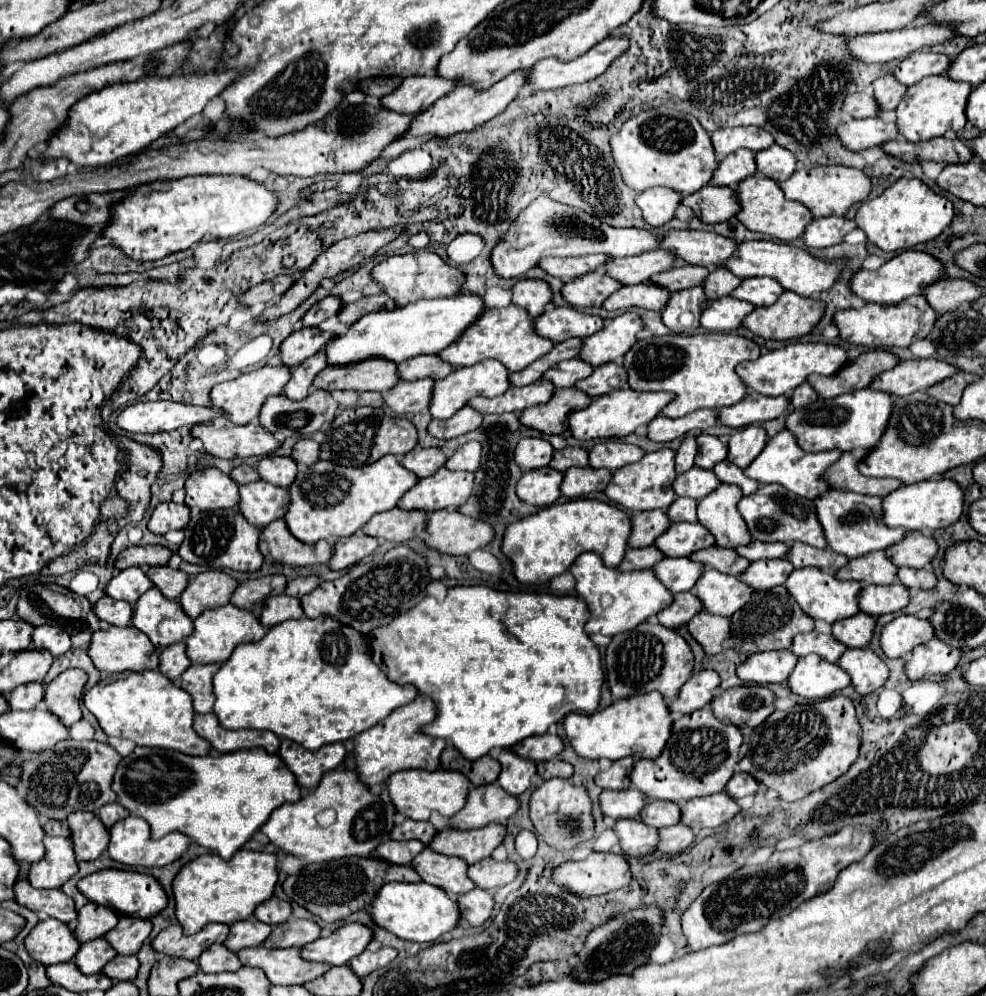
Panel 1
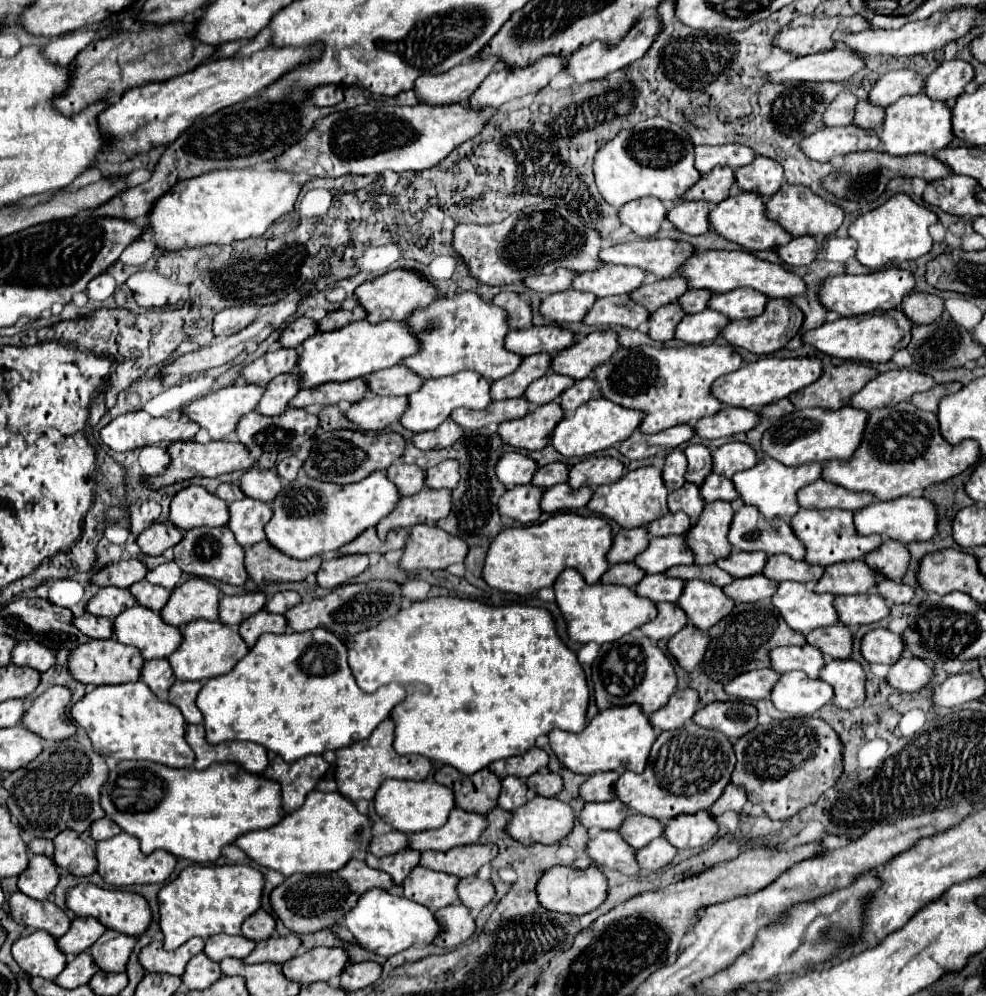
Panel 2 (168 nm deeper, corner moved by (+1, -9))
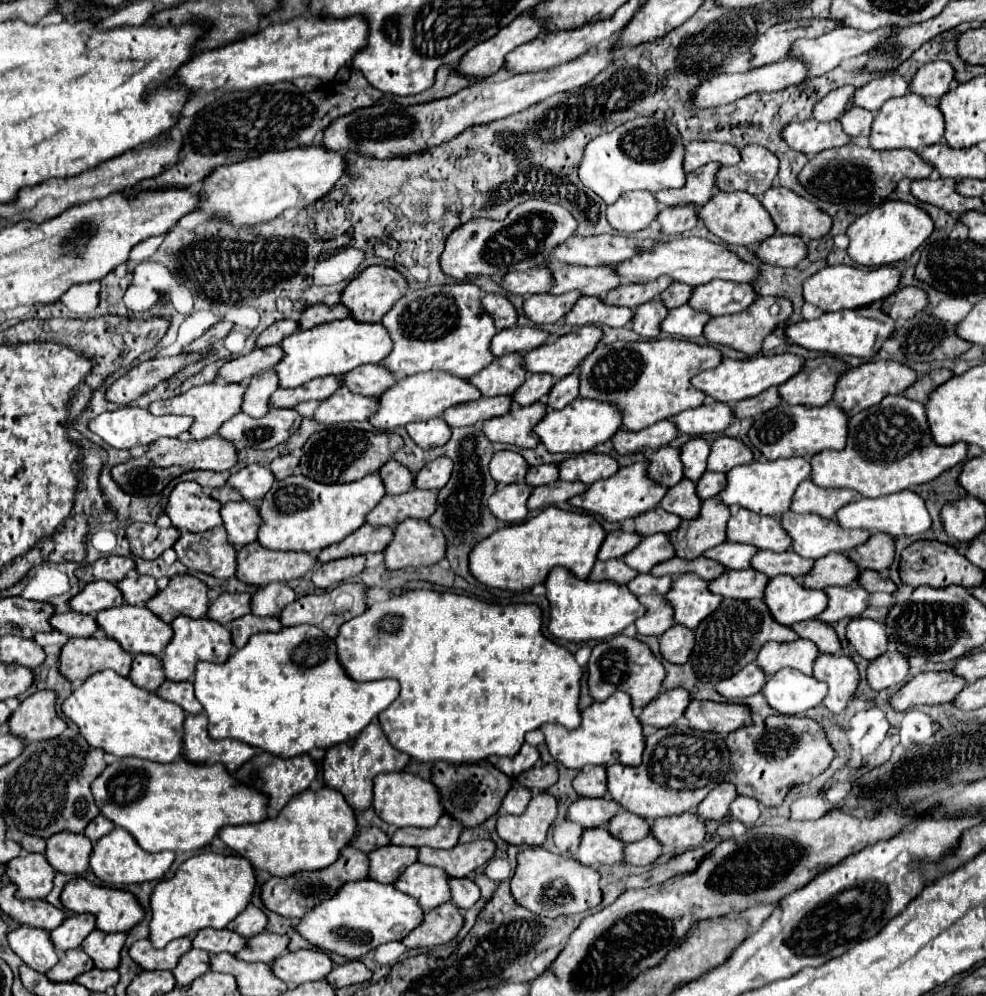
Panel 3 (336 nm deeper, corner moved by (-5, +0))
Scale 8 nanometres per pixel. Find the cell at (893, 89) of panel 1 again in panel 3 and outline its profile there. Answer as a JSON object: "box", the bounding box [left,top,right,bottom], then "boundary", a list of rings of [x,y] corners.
{"box":[839,106,873,138],"boundary":[[[853,106],[851,110],[847,110],[841,118],[839,118],[843,132],[851,138],[865,138],[871,132],[871,122],[873,122],[873,114],[869,110],[859,110],[857,106]]]}

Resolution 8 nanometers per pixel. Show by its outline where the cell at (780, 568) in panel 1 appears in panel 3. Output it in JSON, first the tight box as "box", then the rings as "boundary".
{"box":[709,568,769,600],"boundary":[[[751,568],[721,574],[719,578],[709,582],[709,590],[713,594],[721,594],[723,598],[733,598],[733,600],[753,600],[753,598],[763,598],[763,586],[767,586],[769,578],[765,574],[759,574]]]}

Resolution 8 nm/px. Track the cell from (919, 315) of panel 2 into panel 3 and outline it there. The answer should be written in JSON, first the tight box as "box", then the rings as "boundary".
{"box":[881,286,927,320],"boundary":[[[915,286],[901,288],[881,300],[881,310],[893,320],[913,318],[917,312],[923,312],[925,306],[927,306],[927,294]]]}

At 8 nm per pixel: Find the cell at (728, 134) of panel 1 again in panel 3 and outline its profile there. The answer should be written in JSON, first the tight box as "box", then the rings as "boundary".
{"box":[683,142,739,172],"boundary":[[[689,142],[685,144],[685,158],[683,158],[683,170],[693,172],[699,166],[705,166],[709,162],[719,164],[737,164],[739,162],[739,148],[719,144],[719,142]]]}

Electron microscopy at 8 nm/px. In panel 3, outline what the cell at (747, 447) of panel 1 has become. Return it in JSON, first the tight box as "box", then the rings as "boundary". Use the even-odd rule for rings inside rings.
{"box":[707,436,753,474],"boundary":[[[721,436],[711,444],[711,454],[707,458],[707,470],[727,474],[731,468],[741,466],[741,464],[751,464],[751,462],[753,462],[753,452],[741,440]],[[727,462],[733,462],[733,464],[723,466]]]}

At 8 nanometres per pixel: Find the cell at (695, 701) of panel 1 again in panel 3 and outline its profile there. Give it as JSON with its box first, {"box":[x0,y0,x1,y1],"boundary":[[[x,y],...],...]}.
{"box":[639,688,689,728],"boundary":[[[673,688],[673,690],[663,690],[657,698],[653,698],[643,712],[639,714],[639,722],[645,726],[655,726],[655,728],[667,728],[675,724],[689,706],[689,692],[683,688]]]}

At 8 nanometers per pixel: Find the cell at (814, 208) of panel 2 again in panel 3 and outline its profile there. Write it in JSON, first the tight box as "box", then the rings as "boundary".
{"box":[761,186,831,240],"boundary":[[[781,186],[767,190],[767,194],[761,196],[761,204],[767,208],[781,234],[817,240],[831,230],[831,218],[823,210]]]}

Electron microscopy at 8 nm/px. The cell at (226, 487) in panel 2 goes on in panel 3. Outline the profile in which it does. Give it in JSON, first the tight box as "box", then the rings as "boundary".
{"box":[211,486,243,504],"boundary":[[[221,486],[221,488],[215,488],[213,492],[211,492],[211,498],[215,498],[217,502],[221,502],[221,504],[227,504],[227,502],[241,502],[243,500],[243,496],[237,492],[237,490],[231,490],[231,486]]]}

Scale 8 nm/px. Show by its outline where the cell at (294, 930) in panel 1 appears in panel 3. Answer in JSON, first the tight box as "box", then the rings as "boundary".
{"box":[235,932,289,964],"boundary":[[[261,932],[253,938],[247,940],[245,948],[239,950],[235,956],[243,962],[263,962],[271,964],[275,958],[287,952],[289,938],[287,936],[277,936],[271,932]]]}

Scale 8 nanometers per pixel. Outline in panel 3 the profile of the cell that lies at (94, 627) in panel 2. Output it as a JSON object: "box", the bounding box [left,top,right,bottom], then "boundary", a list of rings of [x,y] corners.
{"box":[51,612,99,638],"boundary":[[[65,612],[65,614],[55,614],[51,620],[51,626],[65,634],[67,638],[87,638],[93,636],[99,628],[95,626],[95,616],[85,616],[77,612]]]}

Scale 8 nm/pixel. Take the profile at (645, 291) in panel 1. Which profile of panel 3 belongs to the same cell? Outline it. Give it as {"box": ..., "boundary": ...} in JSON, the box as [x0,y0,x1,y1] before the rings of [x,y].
{"box":[563,296,633,328],"boundary":[[[581,296],[575,306],[563,316],[563,320],[567,326],[595,324],[621,328],[631,322],[631,312],[633,310],[623,310],[617,306],[603,306],[595,296]]]}

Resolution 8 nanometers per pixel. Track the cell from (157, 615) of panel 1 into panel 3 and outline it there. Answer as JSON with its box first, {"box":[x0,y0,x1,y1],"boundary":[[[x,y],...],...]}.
{"box":[97,606,171,656],"boundary":[[[117,606],[117,608],[107,608],[101,610],[97,614],[97,624],[99,628],[105,632],[105,636],[117,640],[125,652],[129,654],[153,654],[153,656],[161,656],[163,646],[167,646],[167,642],[171,640],[171,626],[165,624],[163,620],[155,618],[155,614],[151,614],[151,610],[147,610],[145,606]]]}

